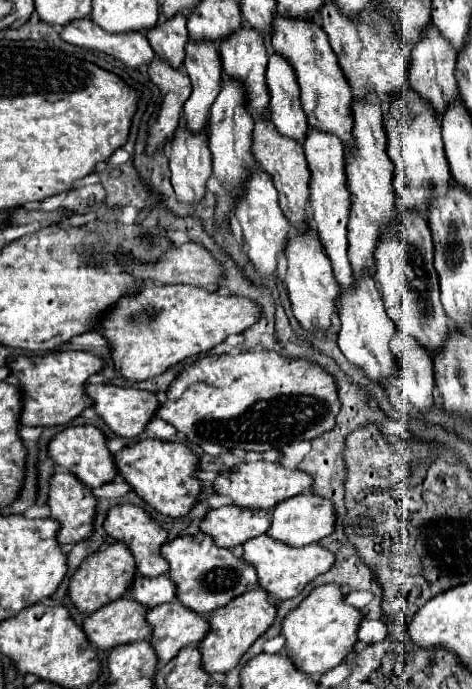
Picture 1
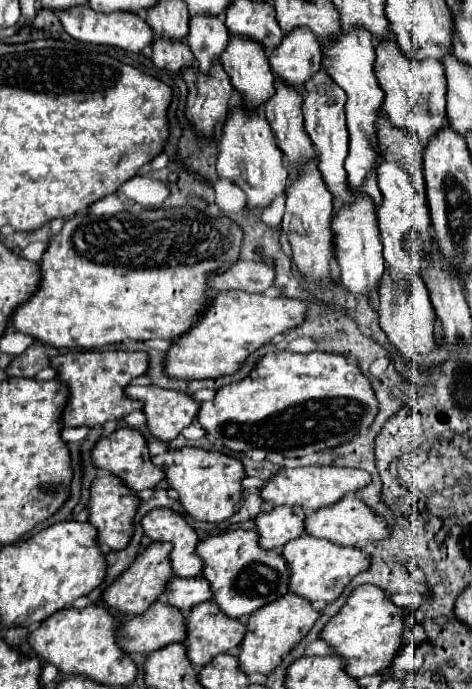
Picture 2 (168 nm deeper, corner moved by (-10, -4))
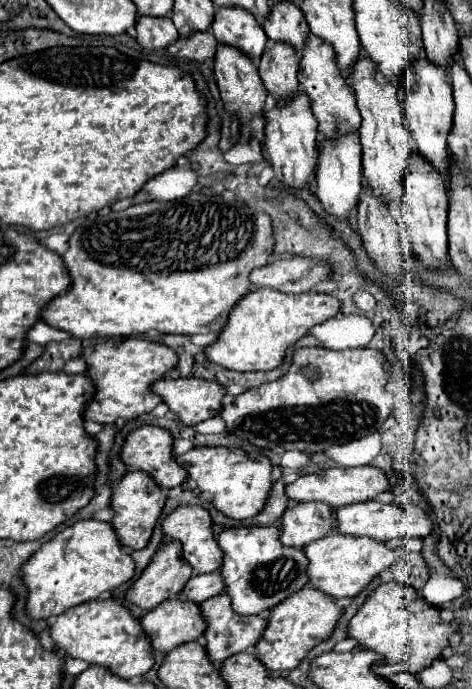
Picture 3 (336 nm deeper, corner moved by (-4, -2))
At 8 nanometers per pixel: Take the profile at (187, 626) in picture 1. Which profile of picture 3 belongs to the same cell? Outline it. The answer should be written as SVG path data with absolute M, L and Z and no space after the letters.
M225 594L213 596L209 600L205 600L201 604L203 616L207 620L207 630L205 630L205 640L207 640L207 654L211 658L211 662L221 664L223 660L227 660L227 656L233 656L237 652L243 652L247 648L253 648L257 644L257 640L261 640L265 628L267 628L267 618L261 616L241 616L237 612L233 612L231 608L231 600Z

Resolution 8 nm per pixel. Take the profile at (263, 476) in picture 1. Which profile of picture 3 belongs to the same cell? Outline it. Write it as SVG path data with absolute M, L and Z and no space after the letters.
M359 466L359 468L329 468L321 470L315 474L305 474L297 482L287 486L287 496L295 502L325 502L333 508L341 508L346 505L365 502L365 500L375 500L379 494L387 492L389 478L381 468L375 466Z

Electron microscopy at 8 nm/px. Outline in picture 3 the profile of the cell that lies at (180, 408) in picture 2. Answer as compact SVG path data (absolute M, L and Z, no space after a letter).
M201 378L159 380L153 384L153 392L159 394L187 426L217 416L223 408L223 398L227 396L225 386Z

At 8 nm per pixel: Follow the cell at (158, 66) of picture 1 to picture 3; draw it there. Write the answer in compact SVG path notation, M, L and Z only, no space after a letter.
M137 16L137 44L141 48L153 48L161 50L167 48L171 42L179 38L179 32L171 18L153 18L153 16Z

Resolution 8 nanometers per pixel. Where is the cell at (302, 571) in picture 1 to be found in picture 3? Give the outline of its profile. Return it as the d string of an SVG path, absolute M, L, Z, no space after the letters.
M329 534L321 540L315 540L309 546L305 546L305 554L309 558L309 584L333 598L353 598L361 594L375 576L379 576L385 568L395 564L401 556L401 552L391 550L385 542L367 536L345 534Z

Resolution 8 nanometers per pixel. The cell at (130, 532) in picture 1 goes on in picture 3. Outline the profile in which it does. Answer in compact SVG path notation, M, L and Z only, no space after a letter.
M183 506L163 520L163 532L183 542L183 556L195 574L219 570L223 554L213 536L213 518L203 506Z

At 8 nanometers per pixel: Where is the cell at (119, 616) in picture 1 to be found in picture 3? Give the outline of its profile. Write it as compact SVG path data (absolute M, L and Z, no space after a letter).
M171 598L141 618L143 630L149 634L153 650L171 652L183 642L193 642L205 632L205 618L195 602Z

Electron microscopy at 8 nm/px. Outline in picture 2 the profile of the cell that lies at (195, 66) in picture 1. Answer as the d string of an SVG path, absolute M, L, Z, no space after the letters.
M191 16L187 44L199 62L199 70L207 74L215 62L219 62L223 50L227 48L229 32L221 18L211 16Z

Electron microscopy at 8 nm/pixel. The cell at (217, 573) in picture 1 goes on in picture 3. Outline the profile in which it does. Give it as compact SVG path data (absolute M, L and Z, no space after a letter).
M277 526L229 528L217 536L217 542L225 552L221 574L225 578L227 594L233 600L235 612L243 616L261 614L309 584L309 560L305 560L305 552L283 546L279 536L281 528Z

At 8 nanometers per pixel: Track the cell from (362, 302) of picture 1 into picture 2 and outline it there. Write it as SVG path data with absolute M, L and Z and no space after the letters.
M355 194L355 202L351 206L339 206L337 216L333 220L333 232L335 232L335 258L339 262L341 282L343 288L353 296L367 296L377 294L381 276L385 272L385 260L381 256L381 240L377 230L375 212L371 208L373 204L367 202L367 198Z

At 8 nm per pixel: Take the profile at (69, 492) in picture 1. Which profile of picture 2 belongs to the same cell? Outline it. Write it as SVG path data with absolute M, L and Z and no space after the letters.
M99 472L97 478L93 480L89 488L89 502L87 502L87 514L89 514L89 524L97 530L97 544L99 546L109 546L109 550L123 550L133 534L133 516L139 506L139 500L133 496L129 488L123 486L123 482L109 474L109 472Z

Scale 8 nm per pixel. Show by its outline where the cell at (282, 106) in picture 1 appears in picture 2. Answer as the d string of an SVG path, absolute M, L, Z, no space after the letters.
M293 30L283 38L281 46L273 50L269 64L271 72L281 82L305 94L305 84L313 78L315 72L321 70L321 46L311 30Z

